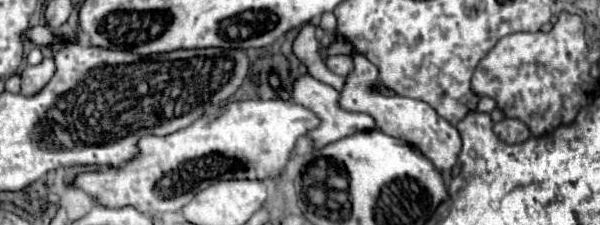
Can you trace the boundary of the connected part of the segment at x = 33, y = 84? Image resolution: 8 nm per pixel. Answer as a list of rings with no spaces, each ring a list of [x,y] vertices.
[[[43,59],[43,63],[35,67],[27,67],[21,75],[21,93],[27,97],[37,95],[49,83],[53,73],[55,73],[53,59]]]

